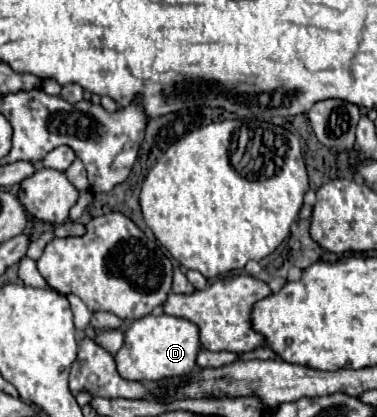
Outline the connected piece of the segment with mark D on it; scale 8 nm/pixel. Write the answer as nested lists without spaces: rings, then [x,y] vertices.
[[[148,314],[130,324],[130,328],[124,334],[124,344],[114,358],[118,374],[124,380],[150,384],[190,374],[196,368],[198,350],[200,350],[198,328],[190,320],[166,314]]]

